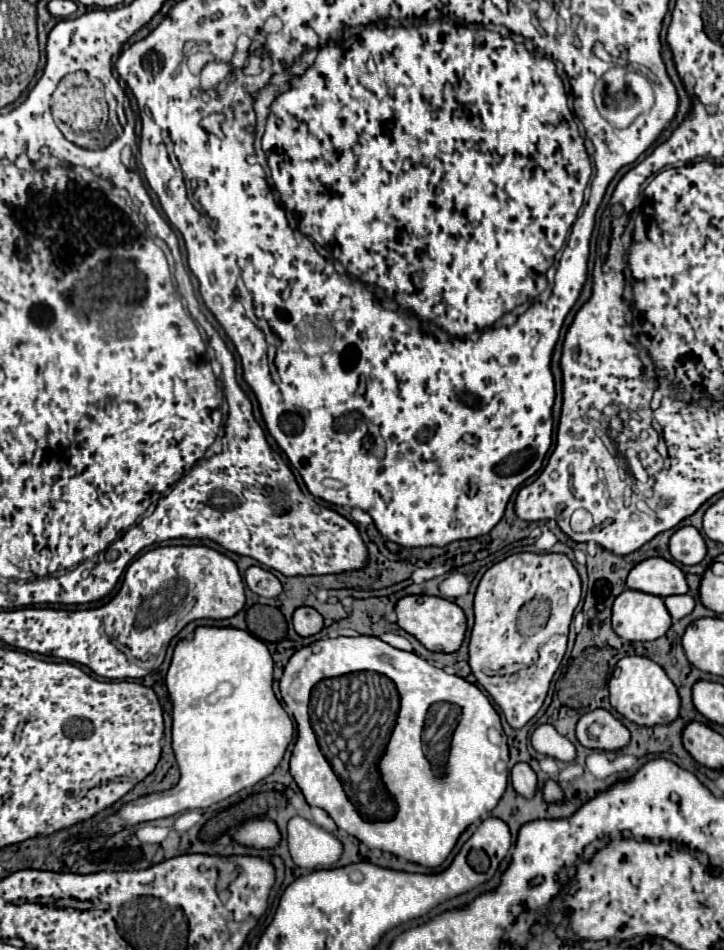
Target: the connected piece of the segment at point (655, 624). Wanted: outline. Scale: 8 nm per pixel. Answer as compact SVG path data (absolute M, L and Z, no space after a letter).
M624 590L612 606L614 632L628 642L648 642L664 636L672 626L664 600L652 594Z

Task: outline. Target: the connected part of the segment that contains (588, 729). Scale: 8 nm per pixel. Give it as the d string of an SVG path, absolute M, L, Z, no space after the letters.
M602 708L592 710L578 720L576 736L580 744L590 750L616 752L630 742L628 728Z

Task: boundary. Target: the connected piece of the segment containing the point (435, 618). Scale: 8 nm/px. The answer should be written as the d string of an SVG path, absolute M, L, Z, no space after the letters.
M406 596L396 604L398 626L412 634L422 646L432 652L446 652L452 654L462 646L466 636L466 616L458 604L452 600L436 598L436 596Z

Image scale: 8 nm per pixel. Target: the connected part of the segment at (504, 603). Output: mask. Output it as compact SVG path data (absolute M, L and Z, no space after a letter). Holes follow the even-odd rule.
M520 552L514 556L508 556L506 560L494 564L490 570L486 570L486 574L482 576L478 590L476 590L476 598L474 598L474 628L472 628L472 636L470 636L470 668L472 674L476 676L478 684L492 696L492 700L500 706L500 710L504 712L508 724L512 728L522 728L526 726L536 712L542 708L550 682L564 658L566 652L566 644L568 644L568 630L570 630L570 622L574 616L574 610L578 606L582 598L582 582L580 576L574 568L574 564L570 562L568 556L564 554L534 554L534 552ZM532 598L546 598L552 604L552 612L548 618L546 628L538 630L538 634L534 632L522 632L520 634L520 608L530 602Z

